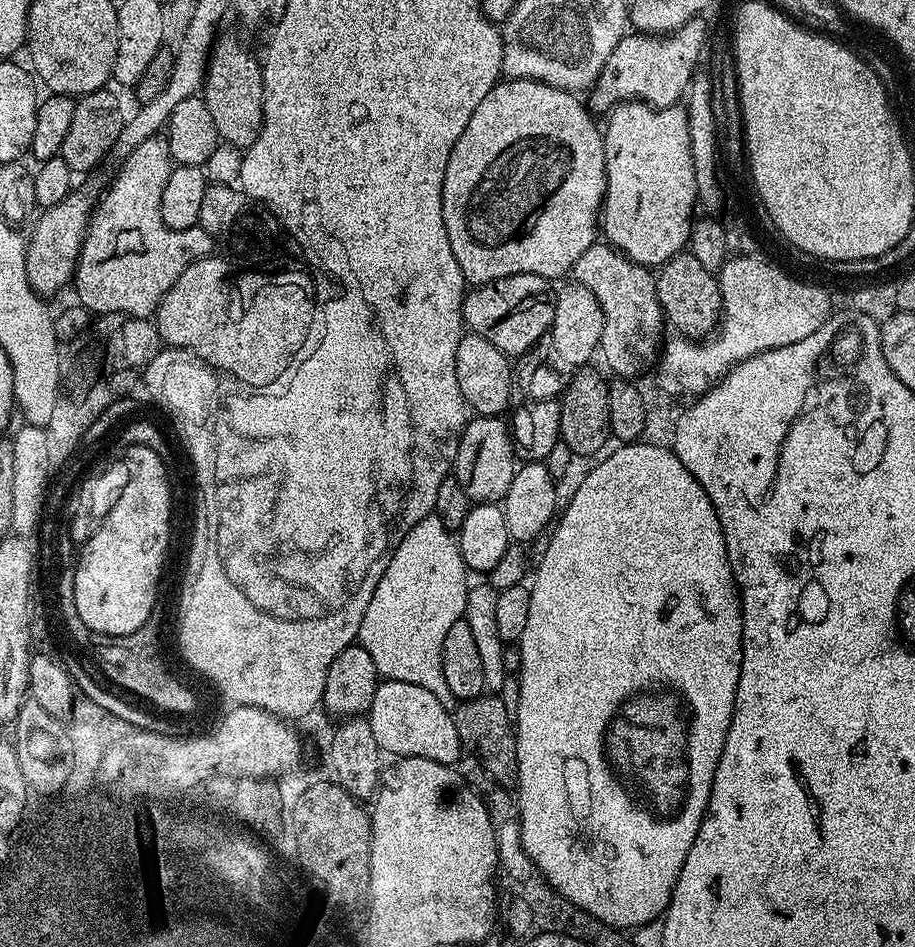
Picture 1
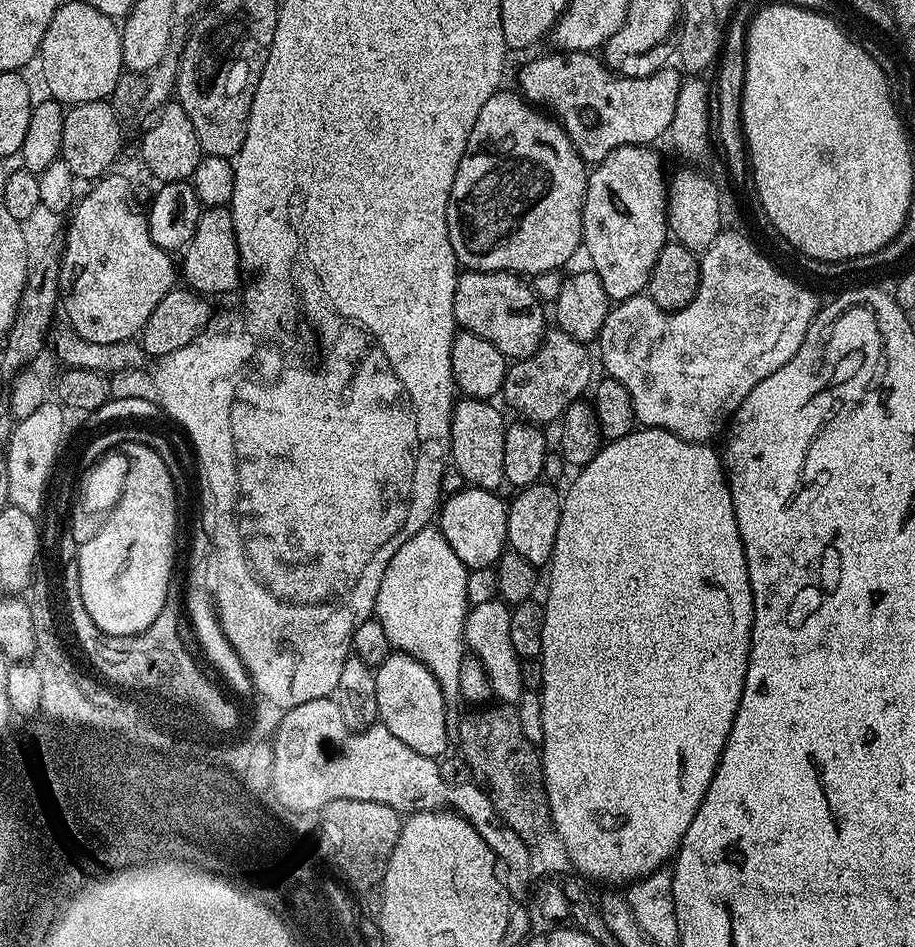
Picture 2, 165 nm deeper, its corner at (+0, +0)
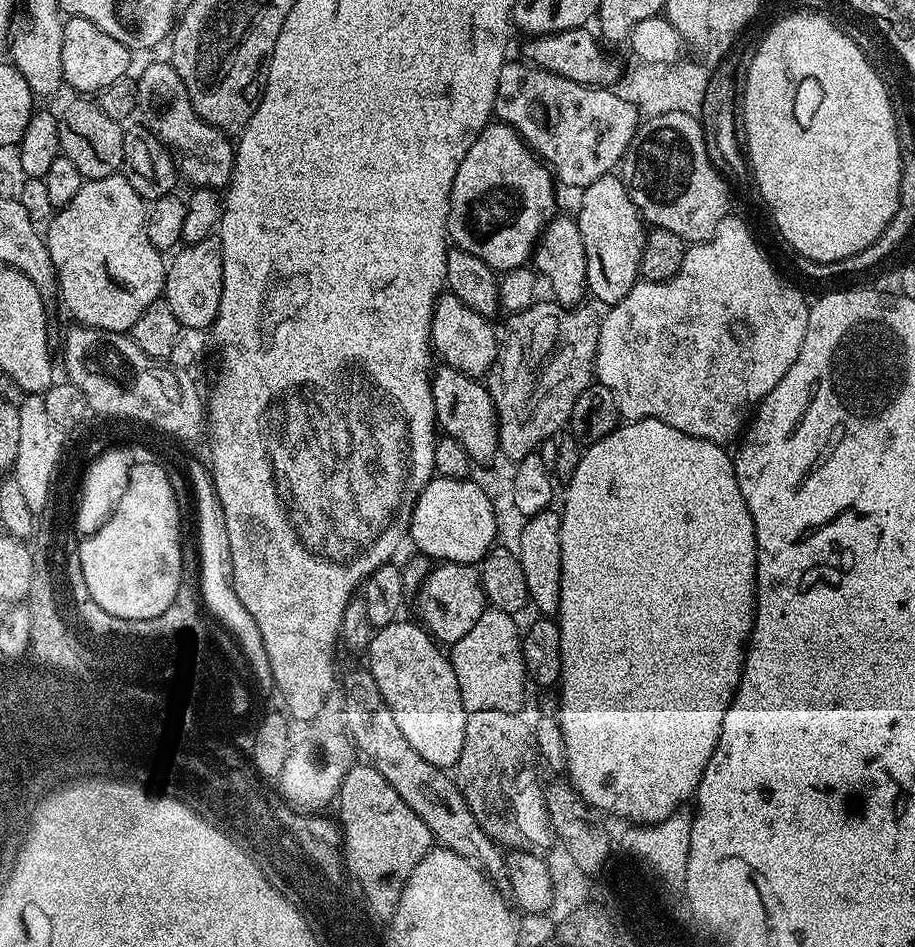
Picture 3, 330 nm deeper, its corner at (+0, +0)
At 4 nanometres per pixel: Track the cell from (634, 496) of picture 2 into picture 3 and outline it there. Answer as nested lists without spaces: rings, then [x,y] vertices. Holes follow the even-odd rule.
[[[633,420],[621,423],[606,438],[587,445],[580,453],[578,470],[566,481],[568,489],[560,512],[562,586],[558,613],[562,646],[558,719],[565,743],[566,780],[588,806],[634,824],[662,822],[695,797],[714,746],[718,746],[722,718],[726,718],[744,674],[744,654],[756,611],[756,535],[728,450],[709,440],[682,434],[682,430],[674,430],[674,426],[666,426],[661,420]]]

